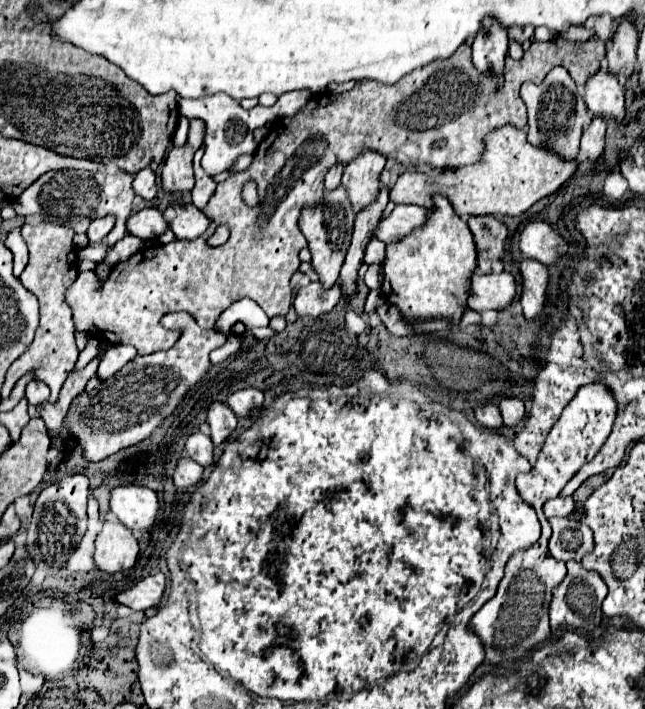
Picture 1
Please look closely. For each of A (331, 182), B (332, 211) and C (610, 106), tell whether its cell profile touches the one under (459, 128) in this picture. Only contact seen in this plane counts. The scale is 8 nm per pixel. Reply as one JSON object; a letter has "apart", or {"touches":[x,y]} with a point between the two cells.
{"A":{"touches":[328,171]},"B":{"touches":[300,217]},"C":{"touches":[592,75]}}

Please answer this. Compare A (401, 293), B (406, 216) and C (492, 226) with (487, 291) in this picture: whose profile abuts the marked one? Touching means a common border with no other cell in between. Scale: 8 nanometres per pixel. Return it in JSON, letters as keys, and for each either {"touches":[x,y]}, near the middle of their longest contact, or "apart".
{"A":{"touches":[469,290]},"B":"apart","C":{"touches":[483,273]}}

